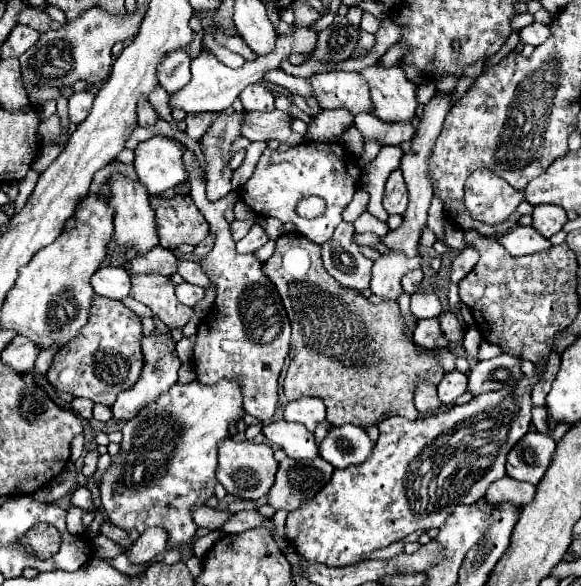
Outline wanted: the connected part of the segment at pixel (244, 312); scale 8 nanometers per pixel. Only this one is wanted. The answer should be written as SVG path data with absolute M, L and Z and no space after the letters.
M185 149L183 159L191 186L189 195L208 221L210 233L217 235L215 247L207 253L201 265L217 287L217 299L197 331L193 349L197 379L205 385L213 385L221 377L241 377L245 413L261 421L269 421L277 407L277 379L289 353L291 325L275 285L263 273L263 263L255 255L239 255L235 249L230 224L224 218L226 210L235 202L235 192L216 202L209 201L205 181L195 175L193 152Z

